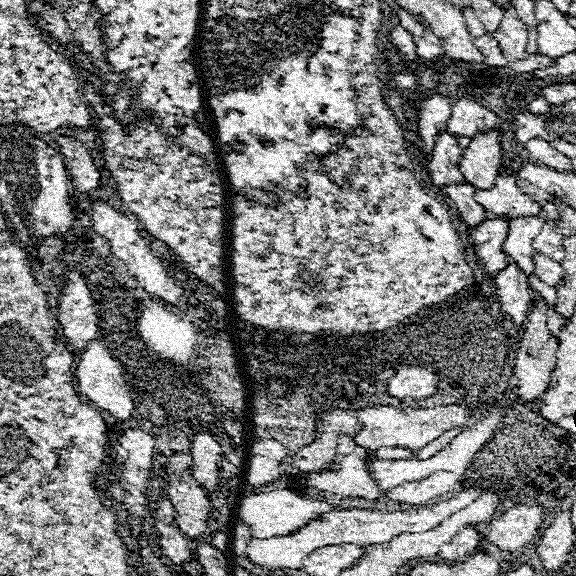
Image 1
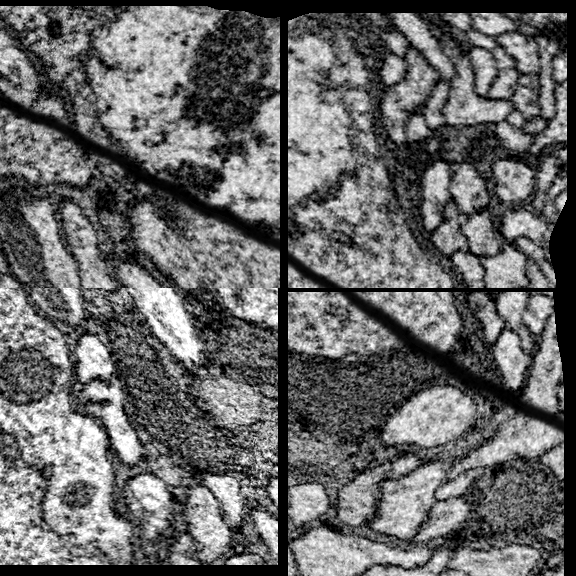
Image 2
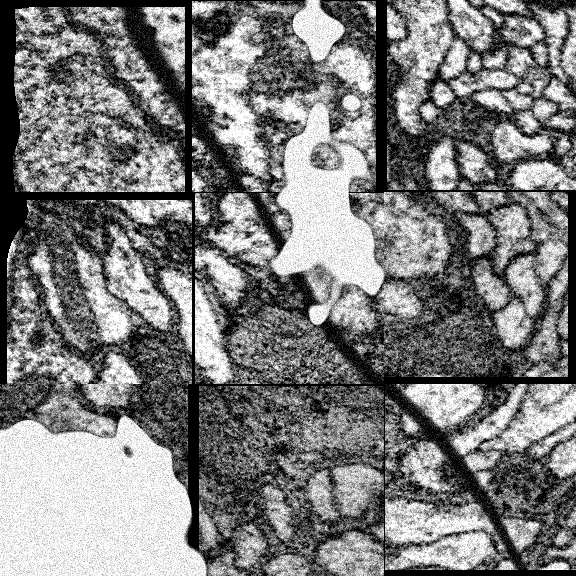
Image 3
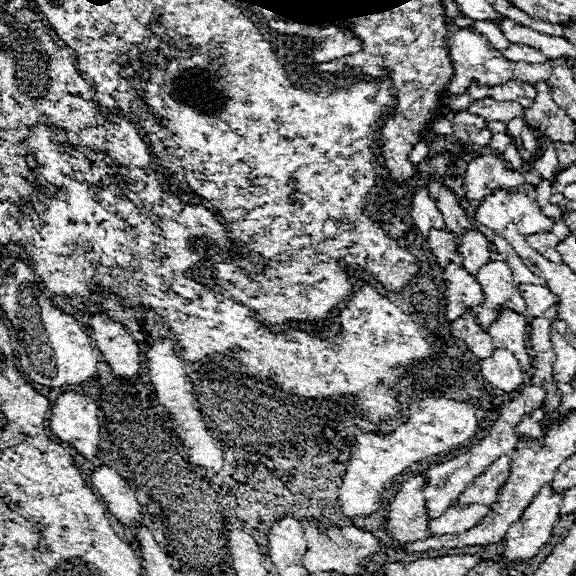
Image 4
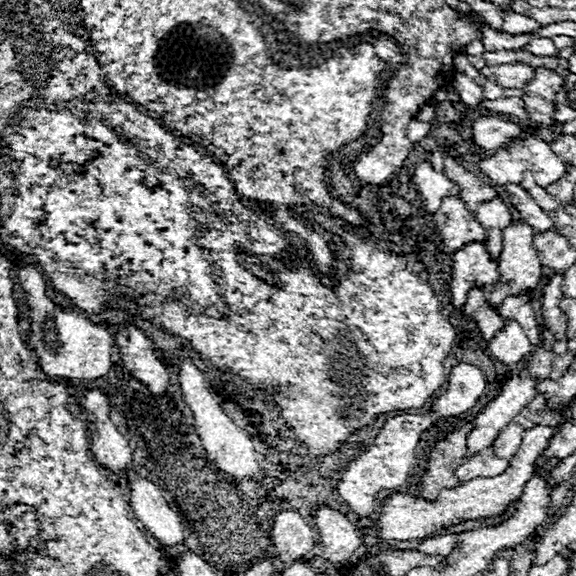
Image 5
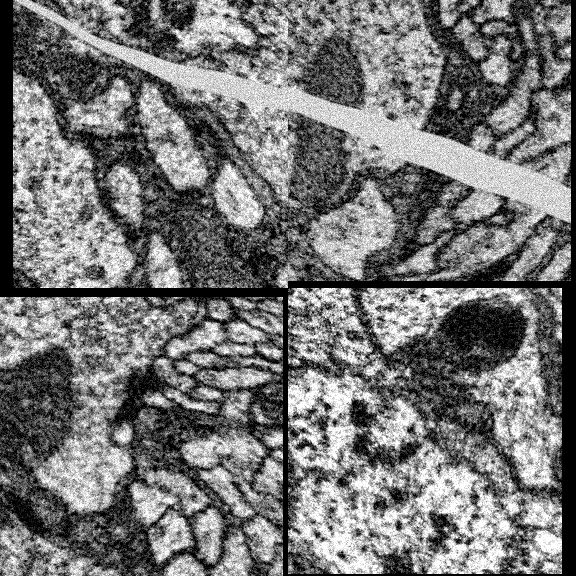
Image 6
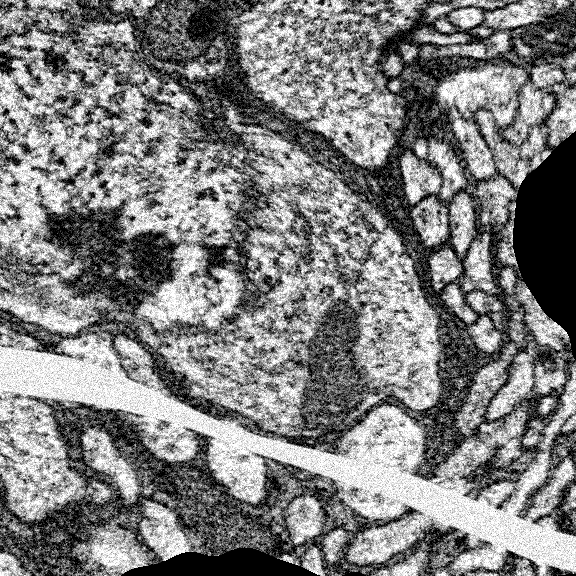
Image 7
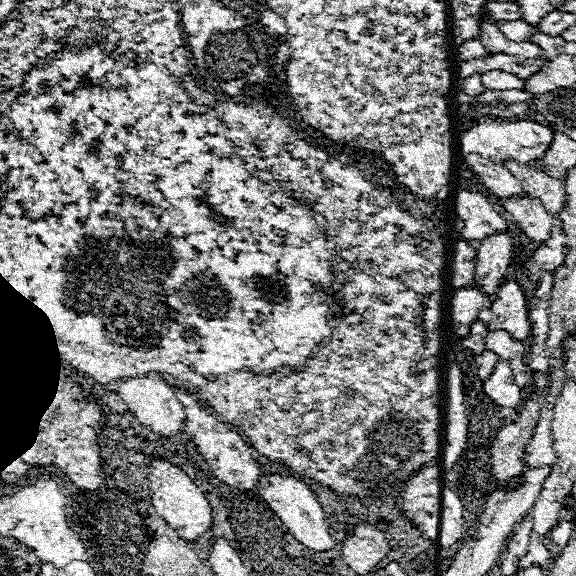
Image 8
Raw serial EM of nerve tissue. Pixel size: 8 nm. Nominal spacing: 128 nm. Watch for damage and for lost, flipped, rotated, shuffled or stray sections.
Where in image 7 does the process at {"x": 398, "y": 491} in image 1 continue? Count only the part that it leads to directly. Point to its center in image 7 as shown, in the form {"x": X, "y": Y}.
{"x": 520, "y": 388}

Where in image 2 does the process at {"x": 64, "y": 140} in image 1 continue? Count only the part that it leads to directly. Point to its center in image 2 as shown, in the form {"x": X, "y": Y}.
{"x": 98, "y": 287}

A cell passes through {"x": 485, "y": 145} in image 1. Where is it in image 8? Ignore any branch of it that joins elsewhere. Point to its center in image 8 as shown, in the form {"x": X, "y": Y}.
{"x": 495, "y": 253}

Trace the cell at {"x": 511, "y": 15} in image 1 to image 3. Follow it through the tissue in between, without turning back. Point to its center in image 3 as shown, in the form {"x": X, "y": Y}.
{"x": 522, "y": 64}

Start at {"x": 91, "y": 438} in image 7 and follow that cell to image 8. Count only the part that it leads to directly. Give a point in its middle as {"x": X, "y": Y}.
{"x": 175, "y": 496}

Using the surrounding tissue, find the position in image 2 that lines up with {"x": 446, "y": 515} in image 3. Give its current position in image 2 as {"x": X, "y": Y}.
{"x": 405, "y": 558}

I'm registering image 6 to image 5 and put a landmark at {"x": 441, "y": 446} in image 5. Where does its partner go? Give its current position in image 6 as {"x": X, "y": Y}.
{"x": 418, "y": 196}

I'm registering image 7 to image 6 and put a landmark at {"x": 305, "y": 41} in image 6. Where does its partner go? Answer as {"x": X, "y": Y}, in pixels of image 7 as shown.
{"x": 303, "y": 296}

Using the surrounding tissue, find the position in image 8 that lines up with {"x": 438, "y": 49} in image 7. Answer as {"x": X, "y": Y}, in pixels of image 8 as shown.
{"x": 469, "y": 106}

